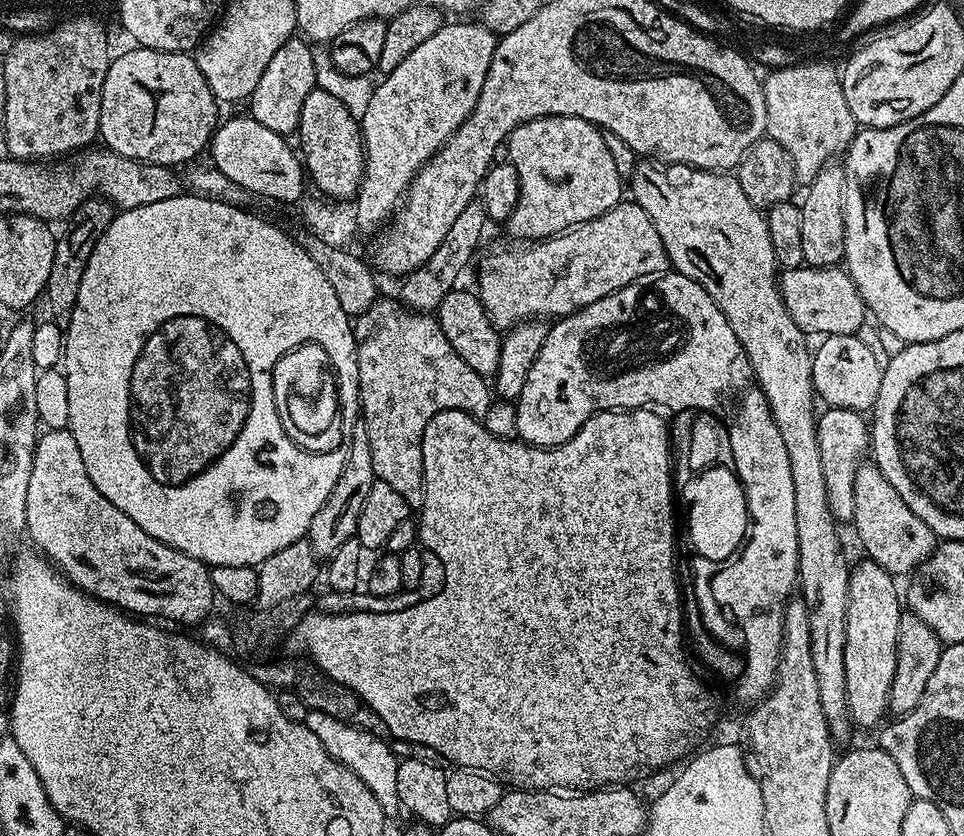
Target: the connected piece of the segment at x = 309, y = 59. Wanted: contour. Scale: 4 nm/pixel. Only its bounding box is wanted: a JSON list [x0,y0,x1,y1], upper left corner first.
[250,38,317,138]

